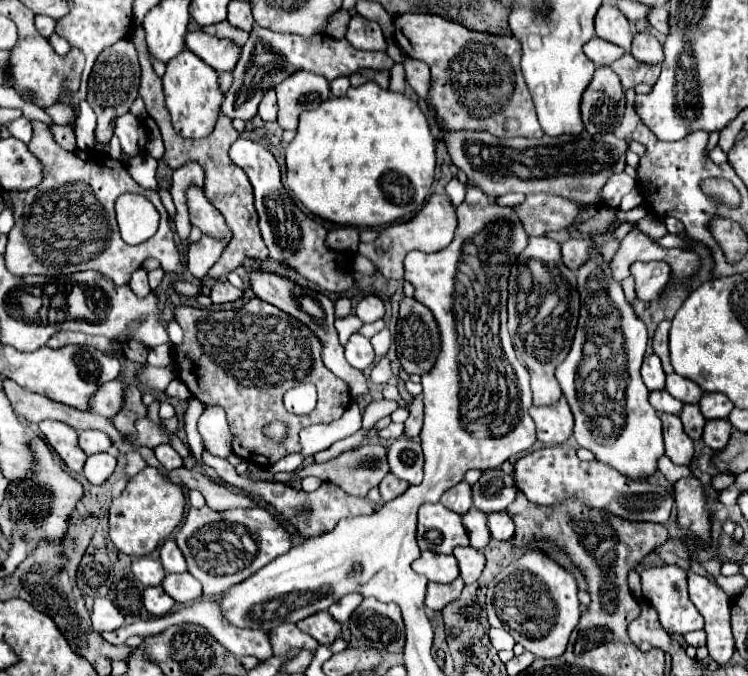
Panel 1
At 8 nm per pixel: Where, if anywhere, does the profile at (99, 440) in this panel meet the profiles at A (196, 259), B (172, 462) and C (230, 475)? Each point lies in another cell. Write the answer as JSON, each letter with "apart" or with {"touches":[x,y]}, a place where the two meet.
{"A":"apart","B":"apart","C":"apart"}

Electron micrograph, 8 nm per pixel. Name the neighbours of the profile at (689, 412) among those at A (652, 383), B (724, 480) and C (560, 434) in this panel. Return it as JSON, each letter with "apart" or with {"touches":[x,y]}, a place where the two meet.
{"A":"apart","B":"apart","C":"apart"}

